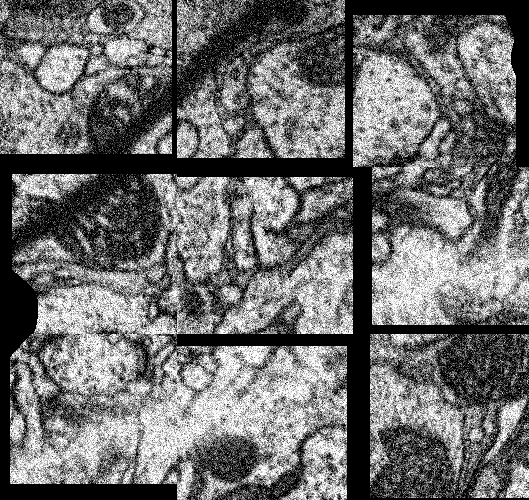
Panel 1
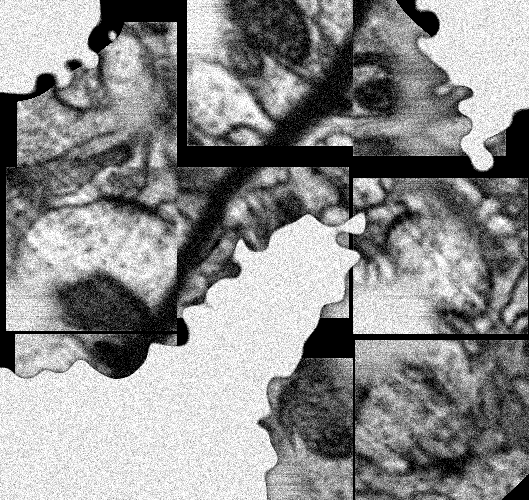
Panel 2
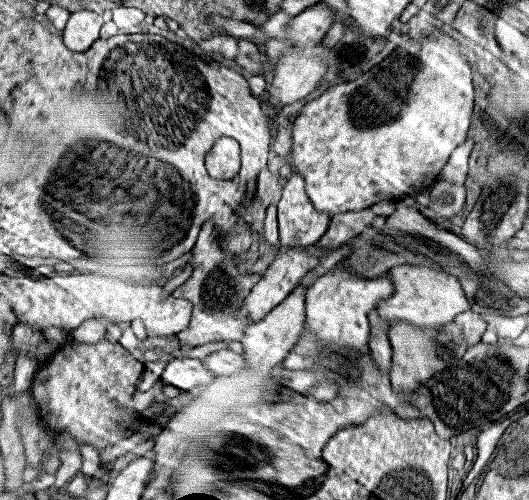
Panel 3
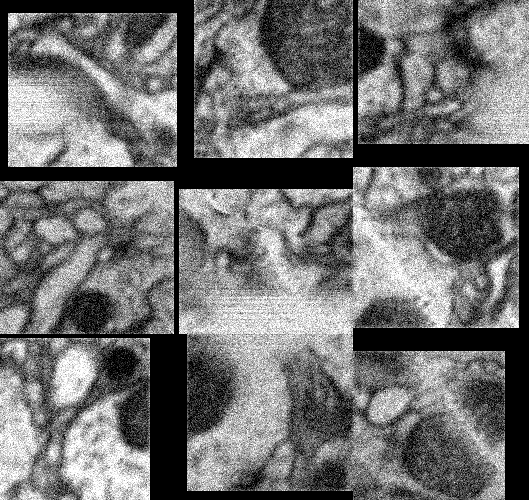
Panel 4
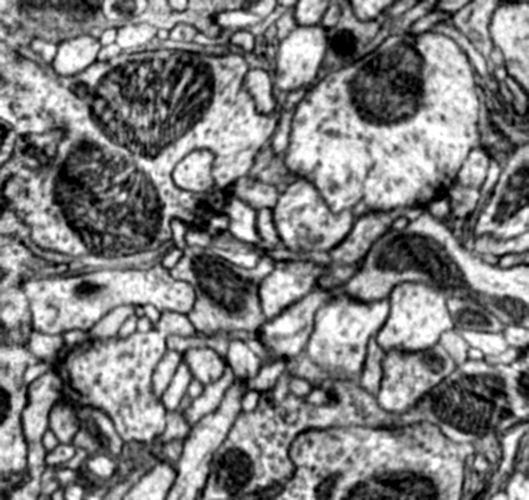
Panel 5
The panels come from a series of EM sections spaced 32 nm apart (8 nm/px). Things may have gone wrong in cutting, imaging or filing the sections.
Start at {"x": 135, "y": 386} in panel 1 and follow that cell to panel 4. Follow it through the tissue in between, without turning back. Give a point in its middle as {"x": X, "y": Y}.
{"x": 21, "y": 254}

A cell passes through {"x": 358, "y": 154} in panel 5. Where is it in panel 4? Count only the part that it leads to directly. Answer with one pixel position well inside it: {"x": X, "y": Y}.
{"x": 195, "y": 440}

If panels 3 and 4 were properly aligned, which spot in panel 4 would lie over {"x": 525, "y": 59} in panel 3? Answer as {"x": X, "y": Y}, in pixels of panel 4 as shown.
{"x": 339, "y": 364}

